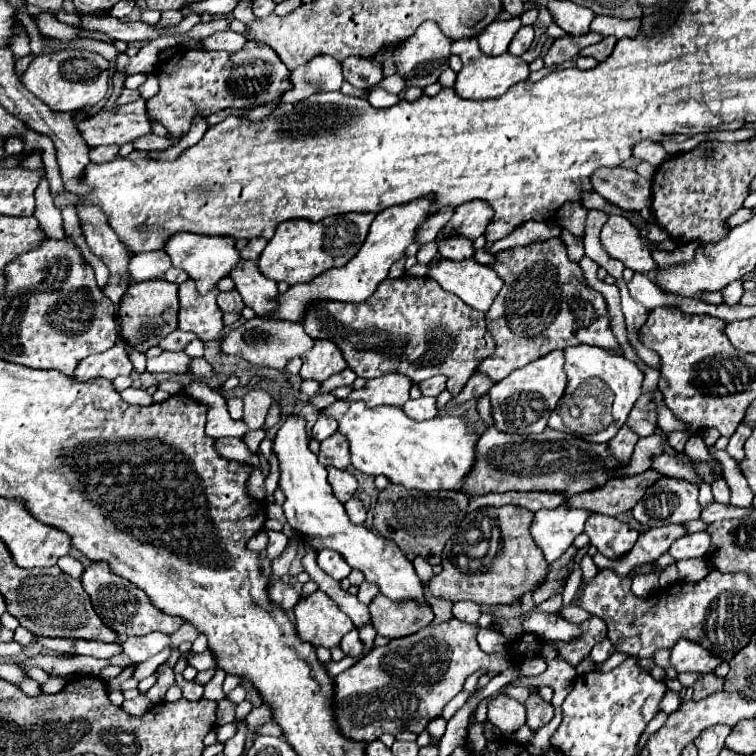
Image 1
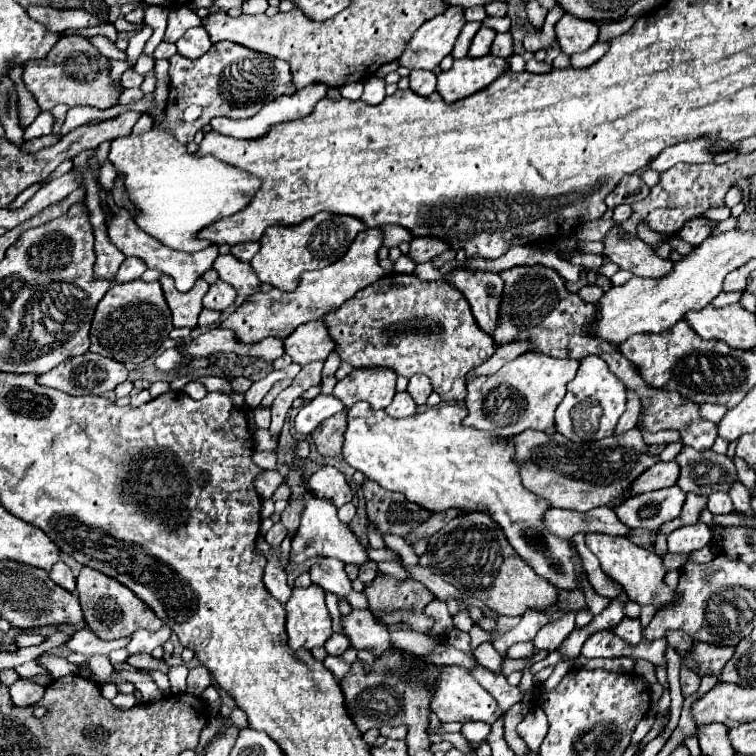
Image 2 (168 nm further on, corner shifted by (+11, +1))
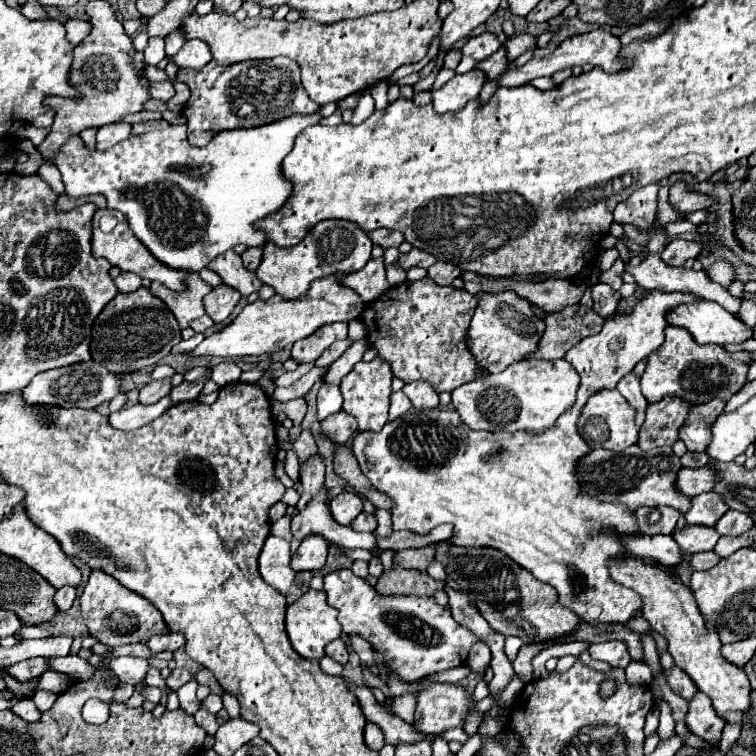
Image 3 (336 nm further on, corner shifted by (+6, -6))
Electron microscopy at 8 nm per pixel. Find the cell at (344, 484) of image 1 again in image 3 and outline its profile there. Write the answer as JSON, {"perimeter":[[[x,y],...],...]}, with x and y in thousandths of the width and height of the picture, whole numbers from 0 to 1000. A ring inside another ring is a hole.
{"perimeter":[[[451,651],[435,664],[435,675],[448,693],[462,696],[472,685],[472,680],[480,677],[480,661],[467,651]]]}

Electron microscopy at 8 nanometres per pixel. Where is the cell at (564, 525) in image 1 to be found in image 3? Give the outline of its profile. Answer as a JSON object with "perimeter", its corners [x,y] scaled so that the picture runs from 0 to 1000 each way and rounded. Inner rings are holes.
{"perimeter":[[[845,709],[845,712],[827,712],[824,717],[832,725],[832,730],[843,735],[861,735],[882,749],[901,746],[906,735],[888,709]]]}

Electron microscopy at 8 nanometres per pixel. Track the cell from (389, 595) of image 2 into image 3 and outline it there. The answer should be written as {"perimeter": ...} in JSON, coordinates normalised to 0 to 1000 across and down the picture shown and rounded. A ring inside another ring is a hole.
{"perimeter":[[[520,749],[504,759],[496,778],[507,788],[520,788],[520,786],[573,788],[573,783],[583,780],[586,775],[589,775],[589,770],[570,765],[560,754],[538,754],[530,749]]]}

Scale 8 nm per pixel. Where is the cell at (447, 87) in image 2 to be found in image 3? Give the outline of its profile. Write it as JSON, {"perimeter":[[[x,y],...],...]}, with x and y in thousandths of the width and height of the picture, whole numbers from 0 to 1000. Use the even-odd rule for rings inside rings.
{"perimeter":[[[623,93],[618,98],[602,98],[586,116],[573,119],[573,143],[575,148],[599,148],[612,143],[620,132],[628,132],[642,111],[642,98],[636,93]]]}

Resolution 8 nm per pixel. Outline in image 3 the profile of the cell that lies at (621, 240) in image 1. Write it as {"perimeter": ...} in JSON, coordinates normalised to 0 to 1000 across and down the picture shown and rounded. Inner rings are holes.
{"perimeter":[[[858,336],[848,344],[845,352],[837,352],[837,349],[827,349],[827,357],[832,362],[840,365],[843,376],[851,378],[851,381],[858,381],[858,384],[872,384],[872,386],[901,386],[901,389],[914,389],[914,392],[925,392],[930,397],[940,397],[940,399],[948,399],[954,402],[962,413],[967,413],[970,418],[978,418],[978,407],[980,407],[980,394],[970,394],[951,373],[940,370],[935,365],[933,357],[927,360],[919,360],[919,357],[906,357],[906,354],[885,354],[877,349],[874,339],[872,336]]]}

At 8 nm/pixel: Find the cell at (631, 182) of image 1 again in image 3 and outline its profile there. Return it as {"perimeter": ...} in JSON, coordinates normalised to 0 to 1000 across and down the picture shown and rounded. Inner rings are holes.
{"perimeter":[[[858,243],[837,254],[832,265],[821,267],[813,275],[813,294],[837,296],[845,299],[845,304],[858,304],[869,283],[869,249],[869,243]]]}

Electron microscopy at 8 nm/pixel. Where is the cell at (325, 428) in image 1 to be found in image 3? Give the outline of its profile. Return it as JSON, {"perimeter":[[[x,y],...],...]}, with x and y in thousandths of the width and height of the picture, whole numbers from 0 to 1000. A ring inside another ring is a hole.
{"perimeter":[[[427,503],[425,513],[422,513],[422,521],[419,521],[419,534],[422,534],[422,545],[419,545],[422,556],[430,556],[433,550],[438,550],[438,545],[448,545],[451,534],[454,534],[448,511]]]}

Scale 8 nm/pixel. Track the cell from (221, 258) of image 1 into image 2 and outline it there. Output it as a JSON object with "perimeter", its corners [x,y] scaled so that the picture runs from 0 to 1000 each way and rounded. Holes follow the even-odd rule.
{"perimeter":[[[140,210],[138,218],[132,221],[132,234],[130,234],[130,237],[132,237],[132,245],[143,253],[143,274],[146,274],[148,282],[151,282],[151,287],[140,295],[140,298],[143,298],[143,313],[146,313],[146,319],[148,319],[167,340],[183,340],[183,343],[188,343],[198,356],[209,356],[209,358],[225,364],[225,366],[233,372],[233,382],[235,382],[235,385],[249,385],[249,382],[254,382],[254,377],[259,374],[259,369],[265,369],[275,356],[280,356],[280,345],[288,340],[288,327],[286,327],[286,324],[278,324],[278,327],[272,327],[272,329],[267,329],[267,332],[243,335],[243,332],[230,332],[230,329],[214,324],[214,321],[212,321],[209,316],[204,316],[201,311],[190,308],[190,306],[177,295],[177,290],[172,287],[172,282],[169,282],[167,276],[153,274],[153,269],[148,266],[146,250],[148,250],[148,237],[151,237],[151,234],[153,234],[153,224],[151,224],[151,218]]]}

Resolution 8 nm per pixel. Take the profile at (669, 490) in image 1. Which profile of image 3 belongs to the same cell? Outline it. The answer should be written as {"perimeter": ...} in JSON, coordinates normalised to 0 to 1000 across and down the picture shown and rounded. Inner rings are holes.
{"perimeter":[[[848,669],[840,675],[840,683],[845,688],[845,704],[848,706],[890,706],[893,693],[901,683],[893,672],[885,669]]]}

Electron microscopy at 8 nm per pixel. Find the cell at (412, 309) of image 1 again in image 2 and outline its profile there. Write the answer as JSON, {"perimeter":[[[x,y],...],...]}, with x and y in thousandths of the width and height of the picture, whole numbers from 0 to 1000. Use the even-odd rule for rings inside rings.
{"perimeter":[[[513,364],[503,372],[481,380],[466,398],[458,398],[444,414],[431,414],[426,419],[437,446],[444,454],[444,467],[452,480],[463,480],[468,488],[487,485],[511,485],[521,488],[524,496],[542,501],[550,493],[561,493],[569,499],[574,517],[587,530],[611,530],[616,528],[616,493],[630,483],[651,472],[656,459],[651,456],[651,446],[643,443],[622,414],[619,398],[611,388],[603,388],[590,372],[558,372],[550,364]]]}

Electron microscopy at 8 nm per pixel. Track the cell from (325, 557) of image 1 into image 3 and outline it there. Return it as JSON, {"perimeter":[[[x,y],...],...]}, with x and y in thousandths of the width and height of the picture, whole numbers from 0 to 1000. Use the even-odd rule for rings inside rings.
{"perimeter":[[[446,754],[430,762],[430,783],[433,796],[448,810],[448,823],[454,828],[454,836],[459,841],[478,841],[485,847],[499,862],[507,865],[509,881],[533,902],[554,902],[570,892],[581,892],[586,886],[610,881],[618,876],[620,860],[626,852],[636,849],[639,844],[628,841],[623,833],[604,825],[597,815],[597,807],[591,802],[583,802],[575,796],[573,788],[504,788],[499,780],[483,767],[470,762],[464,754]]]}

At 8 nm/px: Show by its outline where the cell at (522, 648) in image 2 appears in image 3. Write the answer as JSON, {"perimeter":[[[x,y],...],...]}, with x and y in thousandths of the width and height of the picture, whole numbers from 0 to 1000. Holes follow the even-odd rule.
{"perimeter":[[[671,841],[671,844],[668,844],[668,865],[673,868],[676,876],[684,870],[687,857],[689,857],[689,847],[684,847],[681,841]]]}

